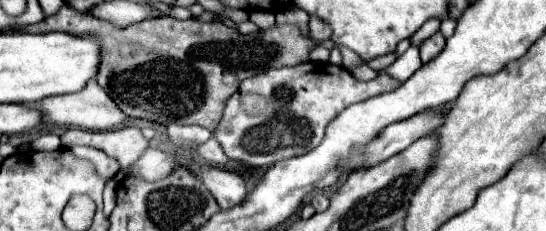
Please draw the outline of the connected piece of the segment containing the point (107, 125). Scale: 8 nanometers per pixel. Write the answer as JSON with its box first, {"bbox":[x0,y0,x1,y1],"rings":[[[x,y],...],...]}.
{"bbox":[34,80,128,130],"rings":[[[90,80],[88,86],[76,94],[50,96],[48,100],[40,100],[34,106],[44,112],[44,122],[52,122],[60,126],[74,126],[74,128],[84,128],[84,130],[112,130],[128,120],[128,116],[114,104],[114,100],[100,88],[96,80]]]}

